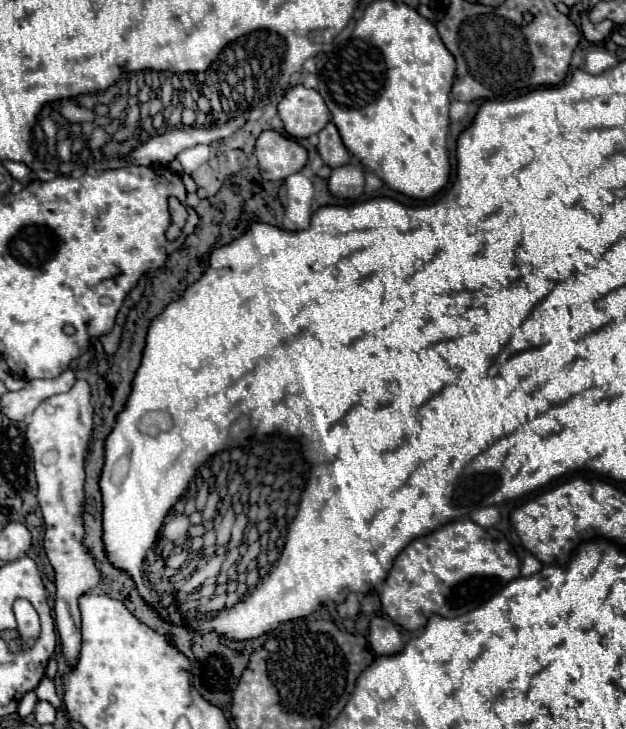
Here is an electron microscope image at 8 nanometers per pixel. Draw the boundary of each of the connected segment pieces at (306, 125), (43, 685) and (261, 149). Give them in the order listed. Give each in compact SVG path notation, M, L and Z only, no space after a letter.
M294 86L278 104L278 114L284 130L294 138L308 138L318 134L330 122L330 110L316 90Z
M44 678L44 680L38 684L38 688L36 688L36 696L38 696L40 700L50 702L54 708L60 708L60 706L62 706L62 702L60 702L60 698L58 698L58 694L56 694L54 682L52 682L50 678Z
M276 130L260 134L254 154L258 158L260 174L266 180L286 180L290 174L300 172L308 160L304 146Z

